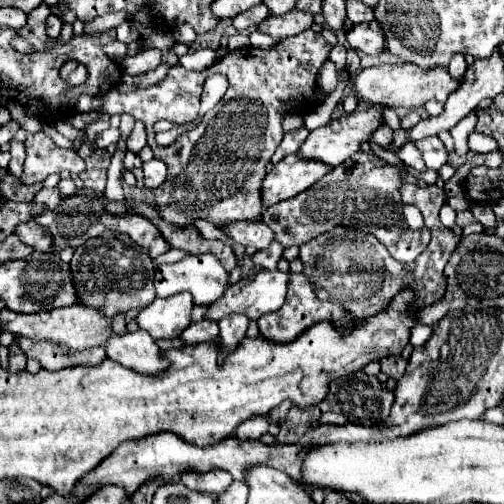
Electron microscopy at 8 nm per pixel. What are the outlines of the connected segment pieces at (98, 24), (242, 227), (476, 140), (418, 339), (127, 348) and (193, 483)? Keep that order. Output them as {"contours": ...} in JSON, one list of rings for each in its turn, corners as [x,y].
{"contours":[[[[105,14],[105,16],[99,16],[95,18],[93,22],[85,24],[85,32],[87,34],[99,34],[99,32],[105,32],[105,30],[111,30],[111,28],[117,28],[121,22],[127,20],[127,14]]],[[[231,222],[223,228],[235,242],[265,250],[273,242],[273,230],[263,222]]],[[[473,132],[473,134],[469,136],[469,148],[471,148],[471,152],[475,152],[475,154],[493,152],[493,150],[497,150],[497,142],[495,142],[491,136],[487,136],[487,134],[477,134],[477,132]]],[[[417,324],[417,326],[413,326],[413,332],[411,332],[411,344],[417,348],[417,346],[421,346],[427,338],[431,336],[431,328],[429,326],[423,326],[423,324]]],[[[145,330],[127,332],[123,336],[113,334],[105,350],[113,362],[145,376],[157,376],[169,368],[169,360],[163,358],[161,348]]],[[[211,470],[207,474],[195,474],[195,472],[189,472],[187,476],[183,474],[181,482],[193,490],[199,490],[199,492],[207,492],[207,494],[221,494],[221,490],[227,490],[233,482],[233,478],[221,470]]]]}

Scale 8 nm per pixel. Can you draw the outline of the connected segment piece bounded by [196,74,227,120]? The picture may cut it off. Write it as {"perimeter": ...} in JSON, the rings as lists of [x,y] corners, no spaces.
{"perimeter":[[[215,74],[215,76],[207,78],[205,88],[203,88],[203,96],[201,96],[203,106],[201,106],[201,110],[199,110],[199,118],[196,118],[196,120],[201,120],[201,116],[203,116],[213,104],[217,104],[217,102],[223,98],[225,90],[227,90],[227,78],[225,78],[223,74]]]}

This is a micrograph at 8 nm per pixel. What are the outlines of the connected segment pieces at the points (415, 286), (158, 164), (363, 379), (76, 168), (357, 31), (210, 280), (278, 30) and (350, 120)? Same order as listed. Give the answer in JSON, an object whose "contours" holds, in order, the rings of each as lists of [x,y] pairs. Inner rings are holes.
{"contours":[[[[405,182],[401,186],[401,196],[403,196],[403,204],[413,204],[421,210],[425,218],[425,226],[431,230],[431,236],[433,236],[425,252],[411,264],[411,270],[409,266],[389,256],[387,248],[381,242],[377,242],[375,236],[361,230],[343,228],[343,226],[337,226],[335,230],[325,232],[299,248],[301,250],[299,258],[305,264],[303,272],[307,274],[311,284],[317,286],[317,292],[319,292],[317,296],[321,300],[333,300],[341,304],[357,320],[367,320],[379,314],[381,310],[385,310],[391,298],[403,288],[411,288],[415,292],[413,308],[423,308],[427,304],[433,304],[441,300],[445,294],[443,268],[447,260],[451,258],[453,250],[457,248],[457,242],[461,242],[461,238],[455,236],[453,230],[445,228],[439,220],[439,210],[445,204],[445,194],[439,186],[421,188],[421,186]]],[[[149,160],[145,162],[143,166],[143,182],[145,182],[145,188],[157,188],[165,182],[165,176],[167,176],[167,166],[161,162],[161,160]]],[[[357,370],[357,372],[349,374],[347,378],[339,378],[339,380],[331,382],[329,394],[321,404],[321,412],[331,410],[331,412],[339,412],[339,414],[347,416],[349,422],[353,422],[353,424],[377,426],[387,420],[393,400],[395,400],[393,392],[385,390],[383,384],[375,376],[367,376],[363,370]]],[[[29,134],[25,140],[27,158],[23,164],[21,182],[37,184],[43,182],[49,174],[81,174],[85,170],[83,158],[75,150],[59,148],[47,134]]],[[[377,20],[353,26],[347,32],[347,42],[353,50],[365,54],[379,54],[385,50],[385,34],[381,34],[381,26]]],[[[187,254],[183,260],[179,260],[175,264],[157,266],[153,282],[155,282],[157,296],[173,296],[173,294],[179,294],[179,292],[191,292],[193,304],[211,306],[229,288],[229,272],[225,272],[221,262],[217,262],[217,256],[213,256],[213,254],[199,254],[199,256]]],[[[291,10],[285,16],[271,16],[265,22],[261,22],[261,26],[257,28],[263,34],[269,34],[275,42],[281,42],[289,36],[301,34],[303,30],[311,28],[313,24],[313,14],[309,12],[301,12],[301,10]]],[[[357,108],[351,114],[343,114],[335,120],[331,120],[327,126],[317,128],[313,132],[309,132],[309,138],[303,142],[303,146],[299,148],[299,154],[305,158],[315,158],[321,160],[325,164],[329,164],[331,168],[339,166],[341,162],[345,162],[345,158],[349,158],[351,154],[361,150],[363,142],[371,140],[371,134],[385,124],[383,118],[383,110],[381,108]]]]}

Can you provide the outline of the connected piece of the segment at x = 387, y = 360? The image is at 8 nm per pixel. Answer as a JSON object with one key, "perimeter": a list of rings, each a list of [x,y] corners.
{"perimeter":[[[385,356],[379,362],[381,362],[381,372],[385,372],[389,378],[399,380],[405,374],[407,360],[403,356]]]}

